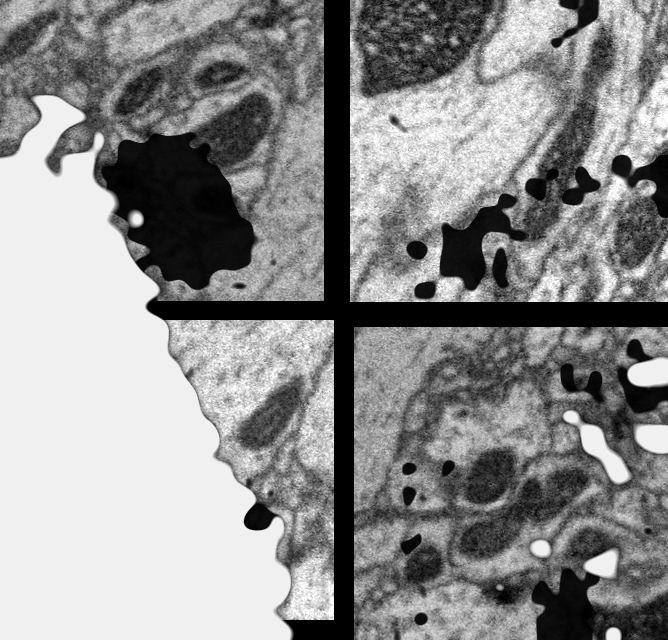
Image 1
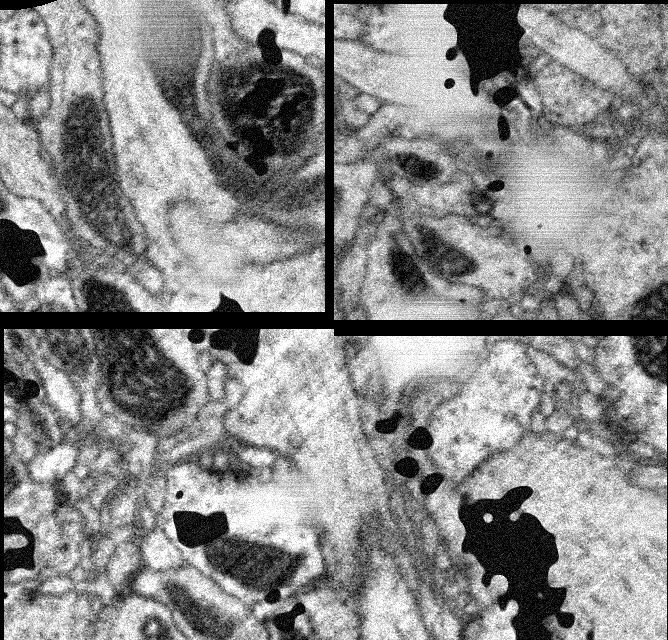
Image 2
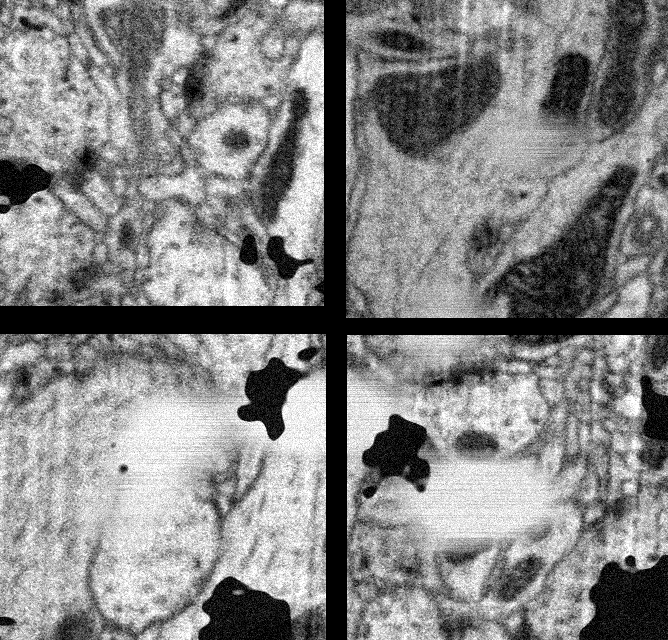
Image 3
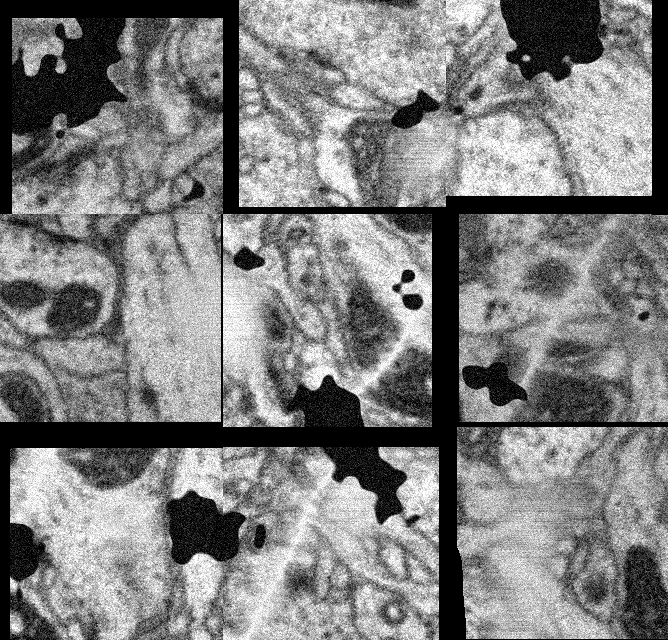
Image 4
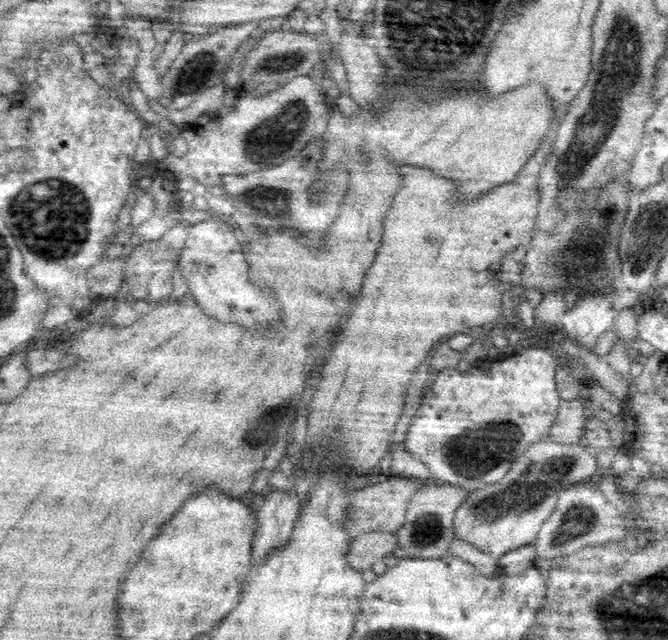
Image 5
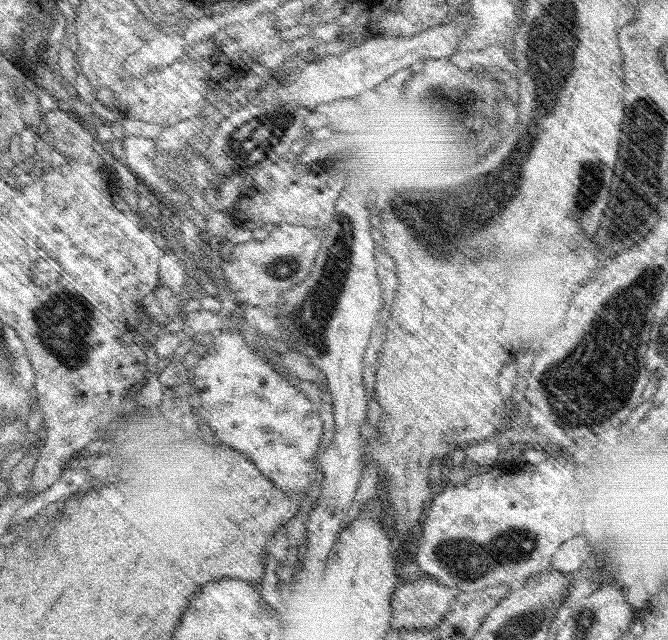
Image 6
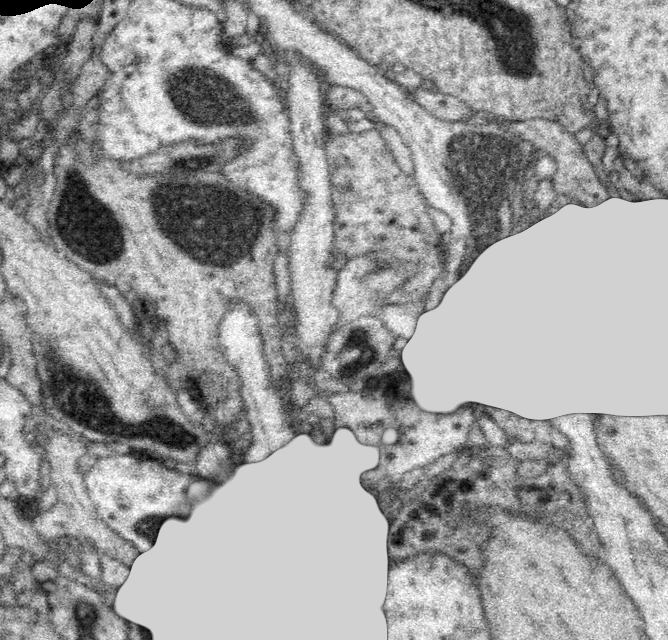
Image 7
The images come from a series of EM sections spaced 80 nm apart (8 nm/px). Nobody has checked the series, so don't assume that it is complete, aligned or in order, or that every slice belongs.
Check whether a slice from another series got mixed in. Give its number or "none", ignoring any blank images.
none

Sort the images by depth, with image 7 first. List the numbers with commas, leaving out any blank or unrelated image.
7, 4, 3, 6, 2, 5, 1

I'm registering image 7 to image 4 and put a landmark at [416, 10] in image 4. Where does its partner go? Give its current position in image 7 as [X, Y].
[518, 25]

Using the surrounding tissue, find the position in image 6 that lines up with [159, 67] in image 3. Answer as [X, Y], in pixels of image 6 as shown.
[202, 204]

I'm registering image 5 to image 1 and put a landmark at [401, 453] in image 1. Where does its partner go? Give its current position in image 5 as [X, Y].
[402, 426]

